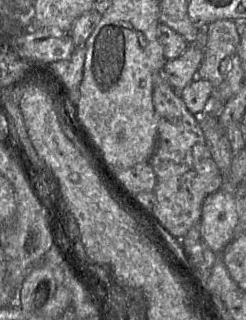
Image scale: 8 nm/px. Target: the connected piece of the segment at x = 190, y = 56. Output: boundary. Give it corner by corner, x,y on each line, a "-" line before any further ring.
191,43
179,57
166,60
163,73
177,95
194,80
202,58
202,50

